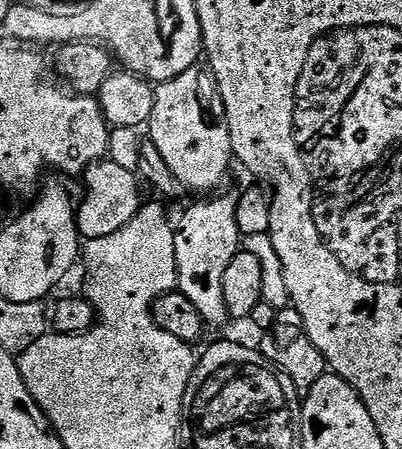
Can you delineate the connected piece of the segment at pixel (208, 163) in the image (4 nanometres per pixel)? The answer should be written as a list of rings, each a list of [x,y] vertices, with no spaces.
[[[196,65],[181,72],[181,76],[155,86],[153,116],[149,123],[149,141],[157,144],[157,152],[161,152],[165,164],[169,164],[180,187],[184,191],[196,190],[199,196],[218,191],[215,189],[226,180],[231,162],[233,166],[227,113],[215,77],[202,69]]]

